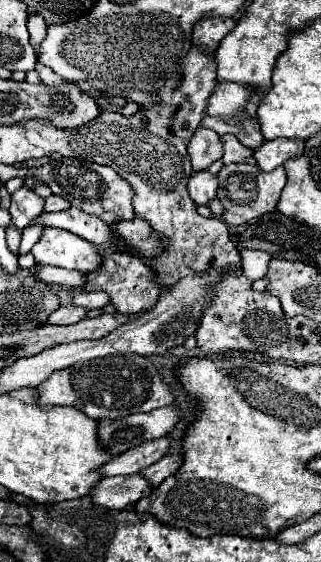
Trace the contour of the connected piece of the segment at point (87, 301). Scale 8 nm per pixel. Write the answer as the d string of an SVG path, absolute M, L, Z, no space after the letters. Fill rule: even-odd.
M94 291L94 293L76 293L72 299L74 305L84 307L84 309L102 309L104 305L108 305L108 295L102 291Z

